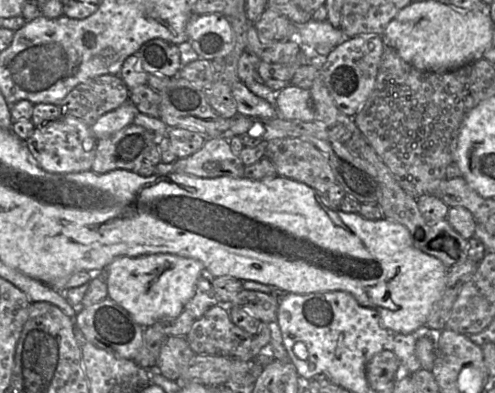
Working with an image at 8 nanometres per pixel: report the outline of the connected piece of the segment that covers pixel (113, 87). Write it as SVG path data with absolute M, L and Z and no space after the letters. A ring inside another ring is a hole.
M101 75L75 86L63 99L62 115L75 117L92 126L102 115L118 108L129 99L129 89L119 75Z

